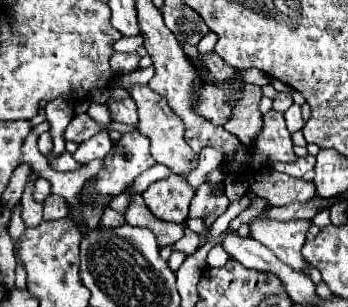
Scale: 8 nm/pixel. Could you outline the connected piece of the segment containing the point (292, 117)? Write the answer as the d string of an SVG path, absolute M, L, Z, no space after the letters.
M292 104L286 112L284 112L284 120L286 120L286 126L290 132L296 132L304 126L302 122L302 116L300 116L300 106L298 104Z

